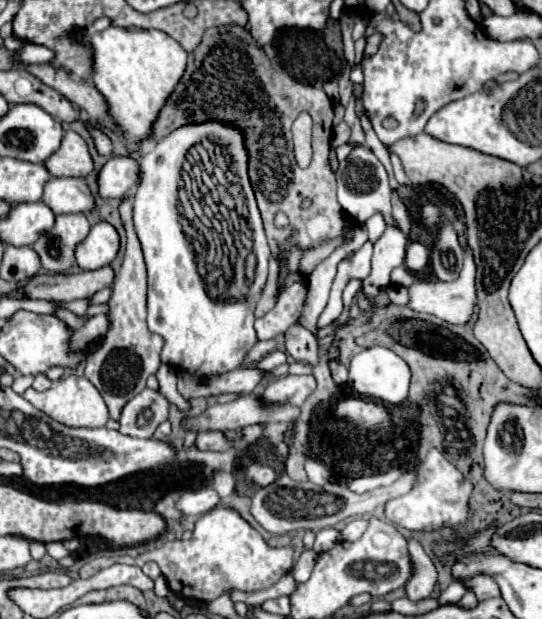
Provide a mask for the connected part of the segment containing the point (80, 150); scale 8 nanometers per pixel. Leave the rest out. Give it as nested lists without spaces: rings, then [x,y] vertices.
[[[69,130],[63,136],[59,150],[45,162],[45,168],[51,172],[51,176],[57,176],[57,178],[63,178],[63,176],[85,178],[93,172],[95,164],[89,154],[87,142],[77,132]]]

